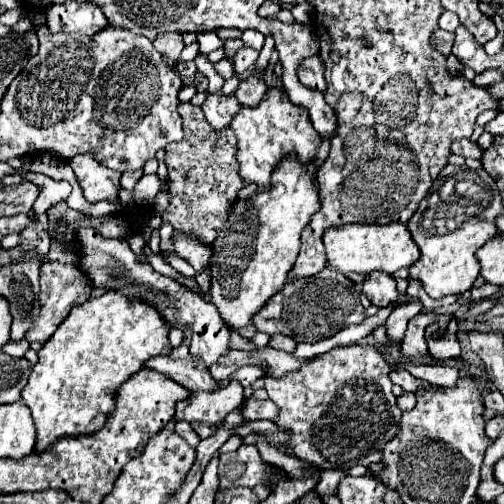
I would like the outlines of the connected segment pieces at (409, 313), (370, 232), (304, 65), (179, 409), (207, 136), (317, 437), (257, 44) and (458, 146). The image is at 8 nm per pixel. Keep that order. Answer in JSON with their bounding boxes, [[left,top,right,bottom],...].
[[386,298,422,342],[324,222,420,284],[298,56,326,92],[174,380,244,426],[162,102,246,242],[266,344,402,470],[244,30,264,51],[454,138,484,160]]

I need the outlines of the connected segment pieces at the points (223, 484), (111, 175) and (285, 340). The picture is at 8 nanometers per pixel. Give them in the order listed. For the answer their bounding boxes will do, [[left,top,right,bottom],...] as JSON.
[[218,444,286,490],[70,156,120,202],[270,336,296,352]]

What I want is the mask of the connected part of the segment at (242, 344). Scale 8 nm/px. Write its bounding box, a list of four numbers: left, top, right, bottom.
[230,332,254,350]

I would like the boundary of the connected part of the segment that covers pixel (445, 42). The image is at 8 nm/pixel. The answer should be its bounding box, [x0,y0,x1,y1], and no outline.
[432,30,456,54]

